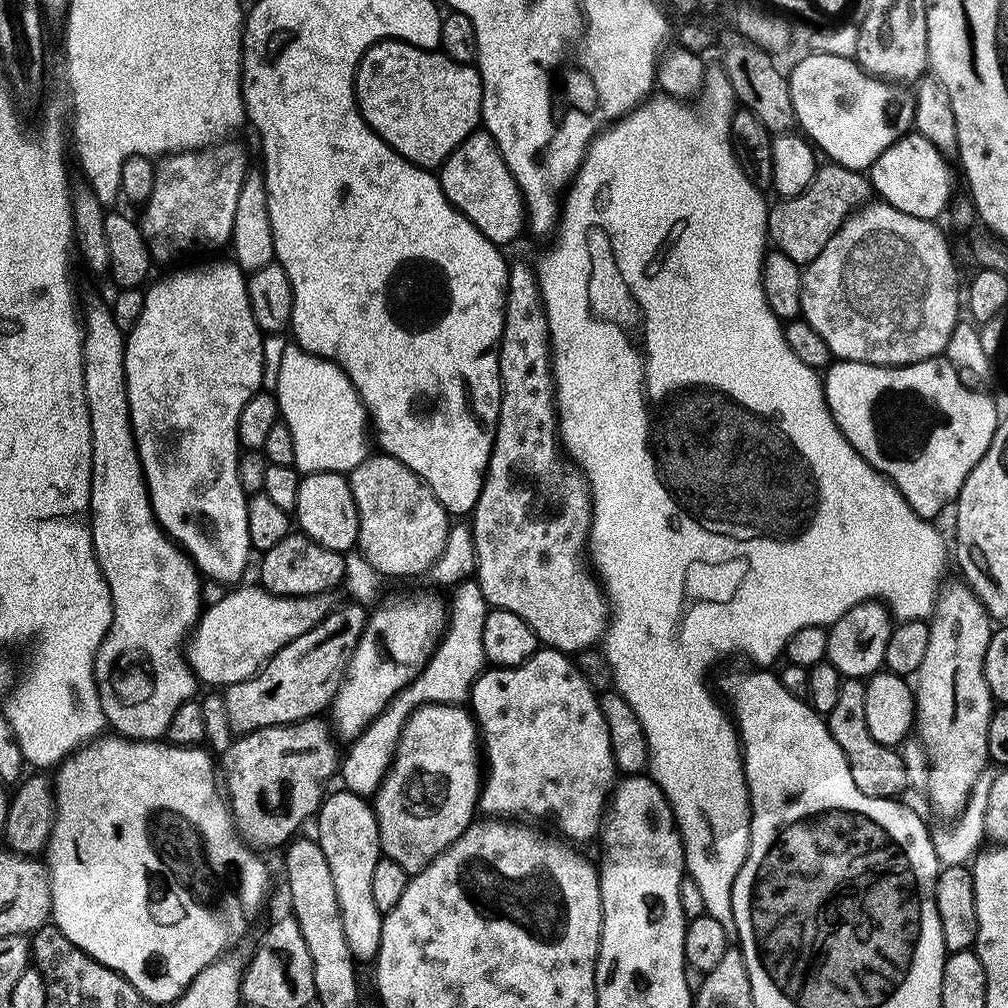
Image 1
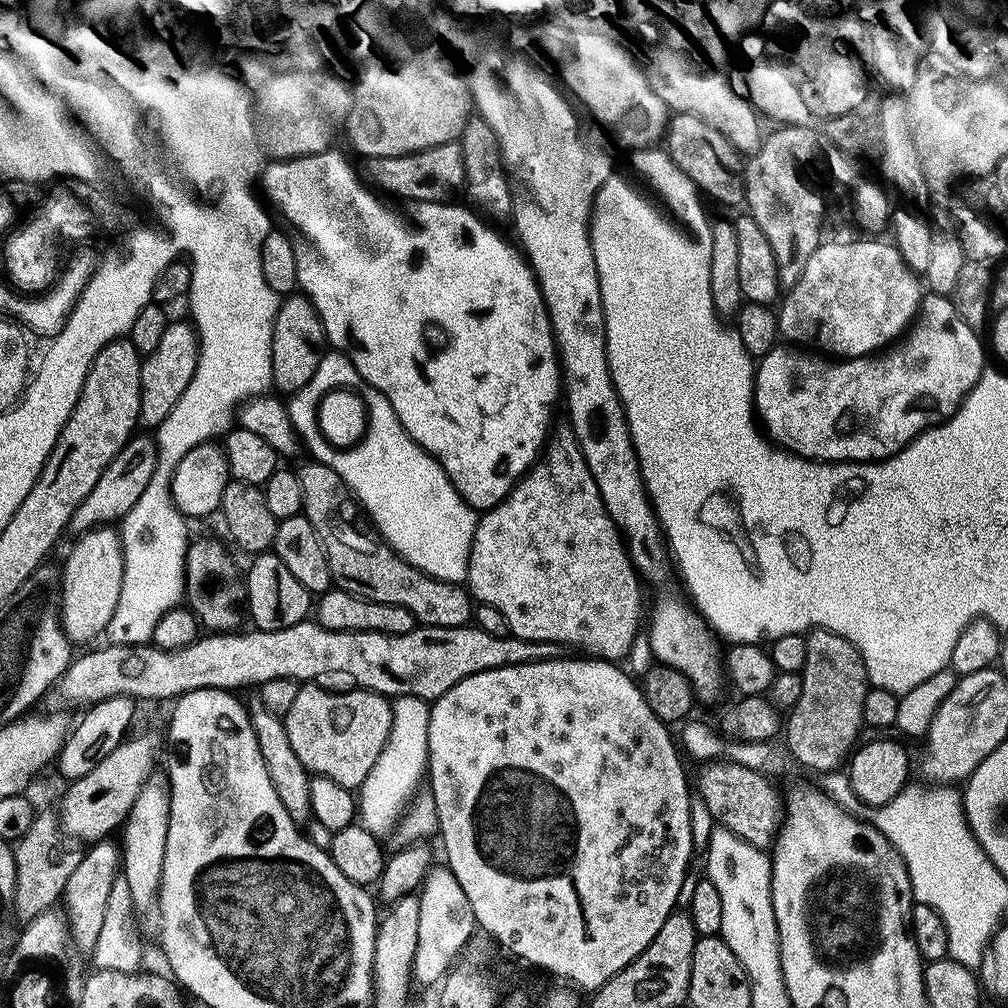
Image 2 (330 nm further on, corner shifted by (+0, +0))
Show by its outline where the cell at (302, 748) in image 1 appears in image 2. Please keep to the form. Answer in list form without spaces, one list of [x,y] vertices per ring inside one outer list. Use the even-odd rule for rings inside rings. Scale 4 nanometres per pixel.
[[[316,682],[300,684],[294,703],[282,718],[286,738],[290,738],[298,762],[302,762],[309,773],[329,776],[338,786],[349,790],[359,789],[374,762],[378,762],[378,754],[382,754],[382,746],[386,746],[390,734],[392,705],[389,697],[367,690],[327,692],[318,685]]]

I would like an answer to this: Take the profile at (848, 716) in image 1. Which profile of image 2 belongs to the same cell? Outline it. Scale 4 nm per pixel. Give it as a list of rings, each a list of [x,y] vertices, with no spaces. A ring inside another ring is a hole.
[[[813,628],[804,636],[804,641],[806,662],[800,673],[802,695],[787,713],[782,740],[788,743],[787,755],[802,767],[815,774],[835,772],[849,759],[857,743],[856,735],[865,727],[864,703],[870,687],[868,671],[859,650],[830,630]]]

